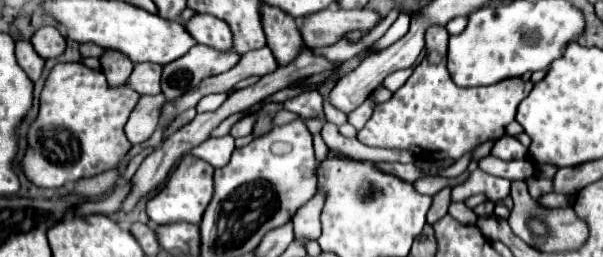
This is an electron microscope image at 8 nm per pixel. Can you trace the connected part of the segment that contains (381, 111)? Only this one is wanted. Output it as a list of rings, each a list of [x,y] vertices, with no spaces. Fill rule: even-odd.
[[[430,27],[426,35],[426,57],[414,67],[412,77],[392,95],[390,101],[376,105],[370,121],[362,131],[358,131],[358,141],[368,147],[386,147],[386,149],[424,149],[432,153],[440,153],[450,159],[460,159],[466,151],[476,145],[502,137],[504,127],[516,117],[516,109],[524,97],[532,91],[530,81],[522,79],[504,79],[504,83],[494,83],[488,87],[458,87],[446,69],[446,49],[448,49],[448,31],[444,27]]]

